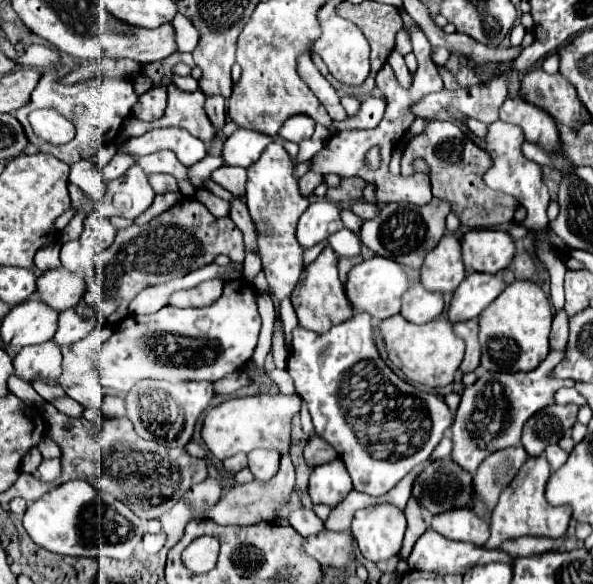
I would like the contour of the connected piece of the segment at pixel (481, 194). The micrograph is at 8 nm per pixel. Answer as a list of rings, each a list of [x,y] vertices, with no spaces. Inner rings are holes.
[[[429,121],[425,133],[413,137],[401,159],[401,173],[411,175],[413,161],[423,159],[429,165],[429,179],[433,187],[433,197],[447,199],[453,205],[453,211],[461,215],[461,223],[469,229],[497,227],[513,221],[517,201],[505,193],[491,191],[483,183],[483,173],[491,165],[491,157],[471,137],[461,131],[455,123],[449,121]]]

